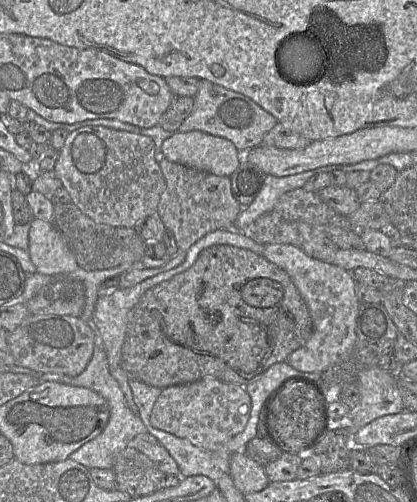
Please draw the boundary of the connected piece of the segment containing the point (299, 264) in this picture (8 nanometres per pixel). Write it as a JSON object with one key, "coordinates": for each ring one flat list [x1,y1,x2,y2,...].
{"coordinates":[[289,244,264,245,262,256,289,275,306,304,313,323,310,339,292,352,286,361,301,372,323,373,329,366,348,356,356,342,359,301,353,274,333,263,312,258]]}

